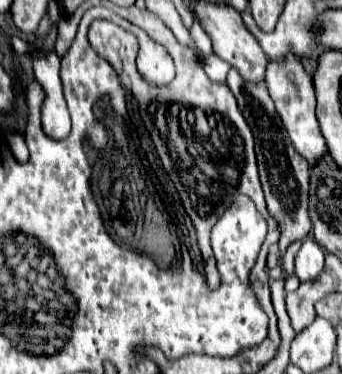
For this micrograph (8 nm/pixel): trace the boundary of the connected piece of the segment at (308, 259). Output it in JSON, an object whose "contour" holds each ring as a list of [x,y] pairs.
{"contour":[[[303,240],[303,246],[295,256],[295,276],[299,278],[299,282],[315,280],[319,276],[319,272],[323,270],[323,254],[323,248],[315,240]]]}

